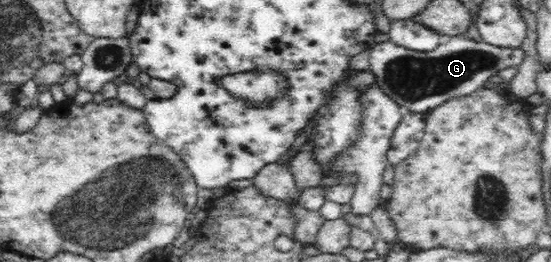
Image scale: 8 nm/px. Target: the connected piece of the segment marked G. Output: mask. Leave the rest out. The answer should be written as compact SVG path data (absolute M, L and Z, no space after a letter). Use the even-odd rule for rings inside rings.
M466 35L451 36L446 43L436 45L430 51L400 47L387 38L372 46L370 50L369 72L375 77L375 83L399 106L404 105L411 112L418 113L427 113L445 101L472 93L475 89L482 87L490 77L498 75L498 71L502 71L506 67L516 68L524 59L524 52L521 48L501 48L482 39L471 39Z

